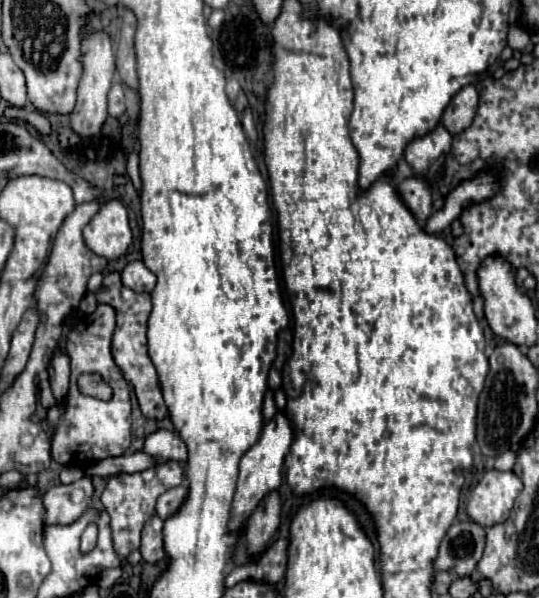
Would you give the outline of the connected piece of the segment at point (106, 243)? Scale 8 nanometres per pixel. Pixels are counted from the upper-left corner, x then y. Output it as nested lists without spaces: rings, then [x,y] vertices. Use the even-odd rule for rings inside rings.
[[[119,200],[105,202],[95,218],[85,226],[83,238],[95,254],[107,260],[123,256],[133,240],[125,206]]]

